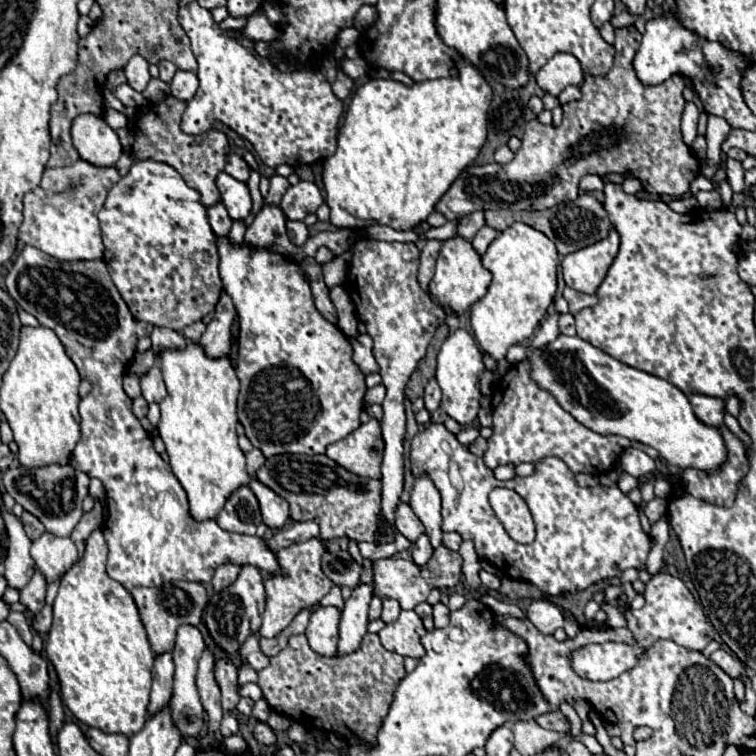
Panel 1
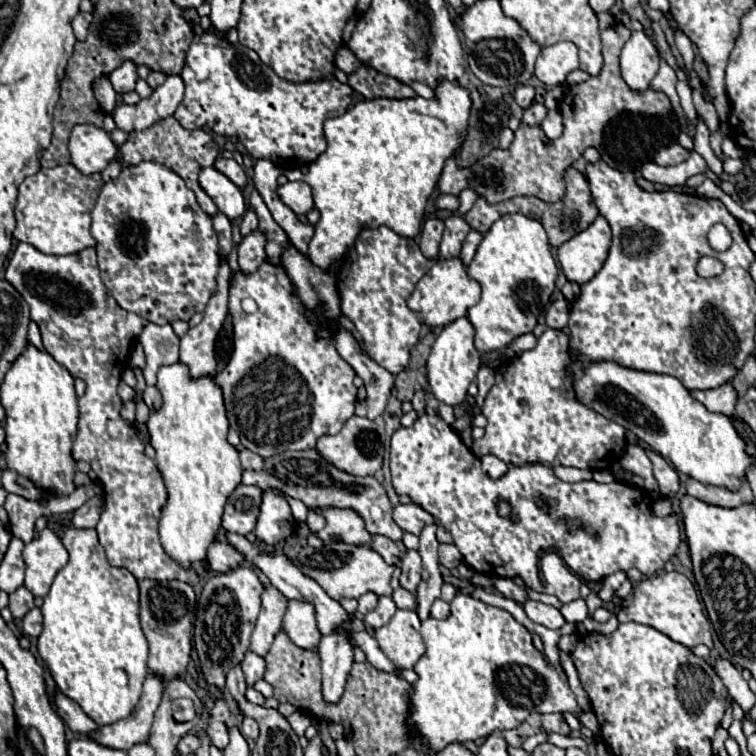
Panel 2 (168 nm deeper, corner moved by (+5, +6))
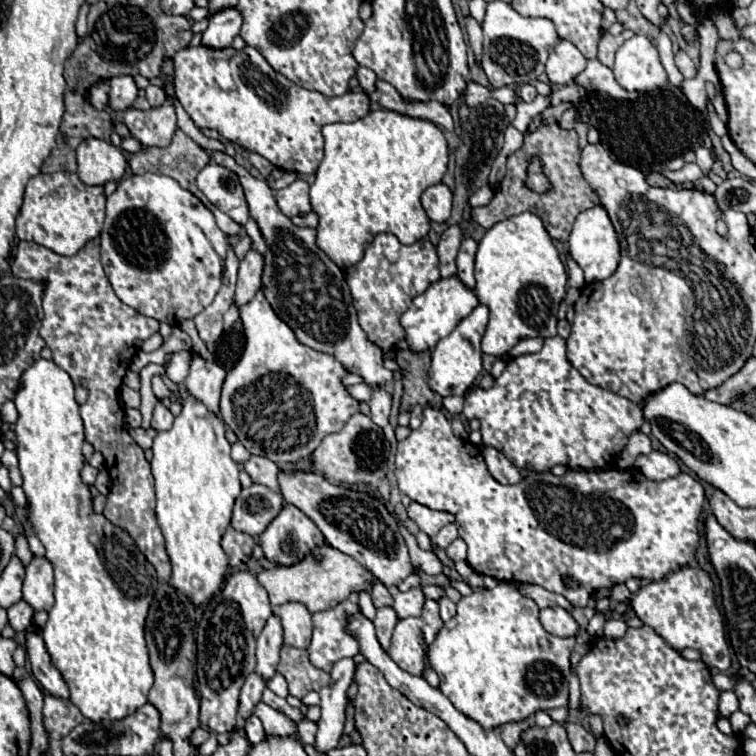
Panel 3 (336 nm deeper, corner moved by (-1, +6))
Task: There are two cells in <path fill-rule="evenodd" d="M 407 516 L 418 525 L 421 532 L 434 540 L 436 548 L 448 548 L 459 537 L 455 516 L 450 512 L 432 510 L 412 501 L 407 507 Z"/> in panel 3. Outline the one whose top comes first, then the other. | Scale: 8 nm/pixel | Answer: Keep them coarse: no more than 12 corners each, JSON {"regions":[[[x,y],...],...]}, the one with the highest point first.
{"regions":[[[413,501],[407,516],[433,540],[442,527],[455,523],[450,512]],[[456,523],[446,524],[435,536],[434,546],[442,549],[459,535]]]}

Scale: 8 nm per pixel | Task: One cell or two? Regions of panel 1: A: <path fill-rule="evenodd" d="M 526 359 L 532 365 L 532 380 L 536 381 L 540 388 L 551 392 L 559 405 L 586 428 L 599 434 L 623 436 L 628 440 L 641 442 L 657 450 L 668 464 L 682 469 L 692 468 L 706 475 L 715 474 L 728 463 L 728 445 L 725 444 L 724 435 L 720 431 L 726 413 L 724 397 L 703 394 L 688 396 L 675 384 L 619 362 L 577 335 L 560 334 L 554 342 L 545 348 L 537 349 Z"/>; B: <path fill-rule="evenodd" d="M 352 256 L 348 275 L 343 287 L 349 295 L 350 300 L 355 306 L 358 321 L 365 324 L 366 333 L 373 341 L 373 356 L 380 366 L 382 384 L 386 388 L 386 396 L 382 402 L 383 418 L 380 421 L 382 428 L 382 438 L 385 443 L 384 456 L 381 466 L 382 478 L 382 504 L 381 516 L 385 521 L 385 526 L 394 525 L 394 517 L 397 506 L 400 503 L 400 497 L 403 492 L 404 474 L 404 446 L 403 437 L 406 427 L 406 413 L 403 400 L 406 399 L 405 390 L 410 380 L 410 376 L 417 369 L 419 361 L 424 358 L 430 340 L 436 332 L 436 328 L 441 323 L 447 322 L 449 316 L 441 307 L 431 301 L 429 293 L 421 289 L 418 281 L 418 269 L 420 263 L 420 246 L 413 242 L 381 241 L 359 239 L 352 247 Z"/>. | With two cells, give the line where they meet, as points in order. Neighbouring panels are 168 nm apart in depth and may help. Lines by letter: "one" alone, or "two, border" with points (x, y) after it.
A: two, border (689, 396), (687, 399), (694, 413), (704, 423), (719, 427)
B: one

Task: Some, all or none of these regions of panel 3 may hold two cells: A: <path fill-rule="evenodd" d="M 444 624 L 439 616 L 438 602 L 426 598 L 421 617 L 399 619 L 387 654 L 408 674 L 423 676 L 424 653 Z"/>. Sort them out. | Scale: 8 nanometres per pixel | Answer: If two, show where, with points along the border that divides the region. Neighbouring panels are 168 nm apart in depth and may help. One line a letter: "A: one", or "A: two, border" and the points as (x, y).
A: two, border (421, 617), (424, 624), (422, 626), (422, 636), (425, 652)

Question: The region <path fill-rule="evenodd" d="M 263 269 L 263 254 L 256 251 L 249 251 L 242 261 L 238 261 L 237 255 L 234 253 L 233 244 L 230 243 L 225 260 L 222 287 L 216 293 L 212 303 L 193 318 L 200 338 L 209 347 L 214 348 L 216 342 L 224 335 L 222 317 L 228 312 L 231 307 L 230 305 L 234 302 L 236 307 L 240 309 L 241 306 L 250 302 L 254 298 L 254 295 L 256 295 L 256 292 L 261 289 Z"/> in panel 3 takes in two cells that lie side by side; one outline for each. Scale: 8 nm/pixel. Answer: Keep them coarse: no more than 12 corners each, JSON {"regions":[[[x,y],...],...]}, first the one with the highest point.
{"regions":[[[230,243],[222,287],[193,318],[211,348],[224,335],[222,317],[233,303],[239,261]],[[249,251],[239,261],[234,304],[261,289],[264,257]]]}

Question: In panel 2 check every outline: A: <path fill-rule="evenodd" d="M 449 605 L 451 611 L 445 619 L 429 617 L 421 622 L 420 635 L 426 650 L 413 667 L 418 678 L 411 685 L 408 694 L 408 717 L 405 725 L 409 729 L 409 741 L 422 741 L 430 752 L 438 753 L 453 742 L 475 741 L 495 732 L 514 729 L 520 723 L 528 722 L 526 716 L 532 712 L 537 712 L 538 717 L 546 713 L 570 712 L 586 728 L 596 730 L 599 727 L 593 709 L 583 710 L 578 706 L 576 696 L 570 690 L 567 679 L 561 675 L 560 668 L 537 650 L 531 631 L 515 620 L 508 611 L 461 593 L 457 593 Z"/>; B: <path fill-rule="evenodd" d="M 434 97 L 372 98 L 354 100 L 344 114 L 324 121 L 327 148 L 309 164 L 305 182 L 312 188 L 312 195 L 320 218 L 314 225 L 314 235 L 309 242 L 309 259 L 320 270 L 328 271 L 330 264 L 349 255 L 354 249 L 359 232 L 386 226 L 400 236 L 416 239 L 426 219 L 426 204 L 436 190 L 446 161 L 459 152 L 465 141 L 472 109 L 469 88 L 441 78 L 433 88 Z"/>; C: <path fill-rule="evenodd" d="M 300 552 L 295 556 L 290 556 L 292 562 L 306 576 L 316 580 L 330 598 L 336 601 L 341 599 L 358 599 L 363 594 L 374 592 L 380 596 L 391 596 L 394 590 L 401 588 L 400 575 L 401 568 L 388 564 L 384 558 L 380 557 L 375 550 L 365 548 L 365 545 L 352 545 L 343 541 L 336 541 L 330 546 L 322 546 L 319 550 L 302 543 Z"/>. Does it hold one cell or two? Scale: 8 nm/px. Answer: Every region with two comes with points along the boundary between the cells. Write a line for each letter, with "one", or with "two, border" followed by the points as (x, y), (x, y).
A: one
B: one
C: one

